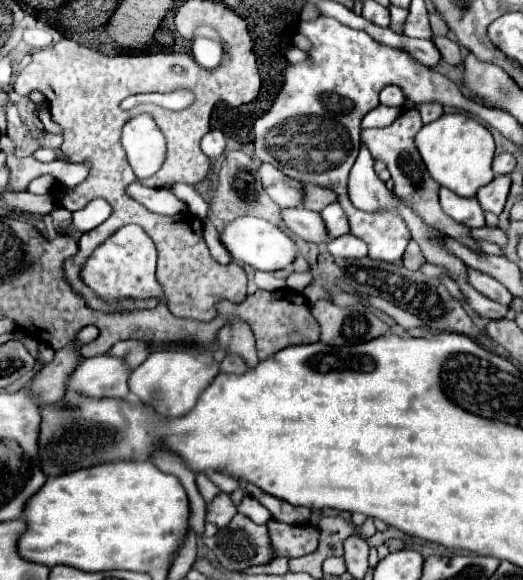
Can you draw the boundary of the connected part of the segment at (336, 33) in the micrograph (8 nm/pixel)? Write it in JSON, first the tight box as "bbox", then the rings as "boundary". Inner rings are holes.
{"bbox":[254,16,482,262],"boundary":[[[318,16],[314,20],[300,20],[298,30],[312,42],[312,48],[308,50],[310,60],[286,66],[284,82],[274,104],[254,122],[254,154],[260,162],[272,164],[288,178],[334,190],[338,194],[338,204],[348,218],[350,234],[368,244],[368,256],[372,260],[396,262],[402,258],[410,240],[406,222],[398,212],[396,220],[384,220],[384,214],[380,212],[362,212],[354,208],[346,194],[346,178],[360,150],[360,120],[378,106],[378,94],[388,84],[400,86],[404,96],[414,104],[440,102],[476,116],[482,112],[482,106],[466,98],[446,76],[412,60],[410,54],[388,48],[366,32],[352,30],[334,18]],[[312,118],[332,122],[314,122]]]}

